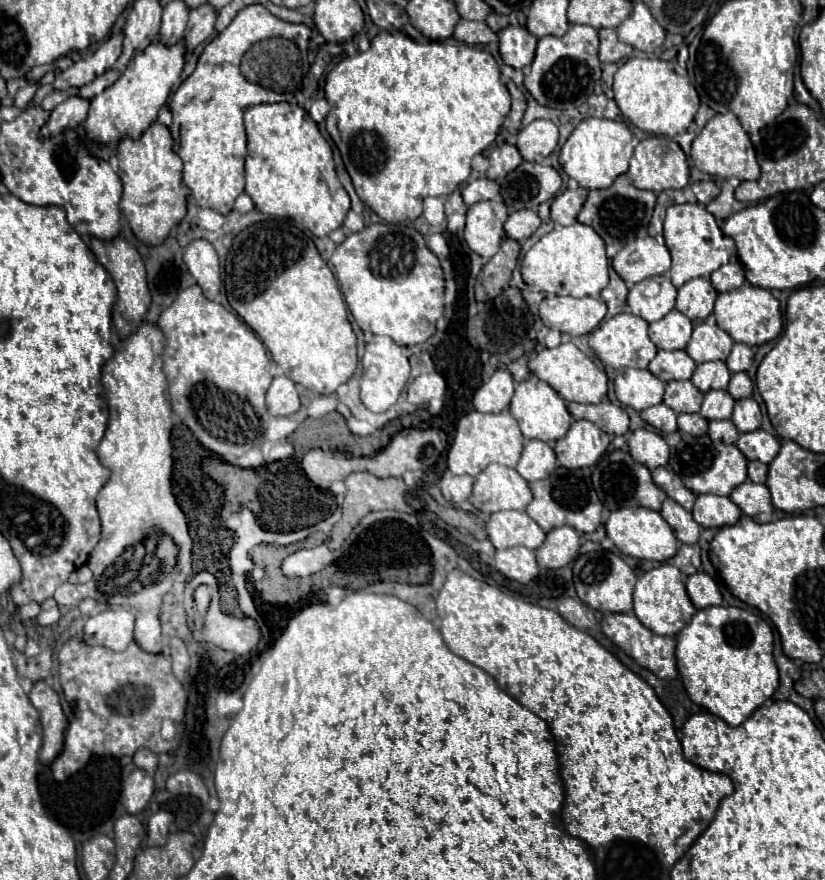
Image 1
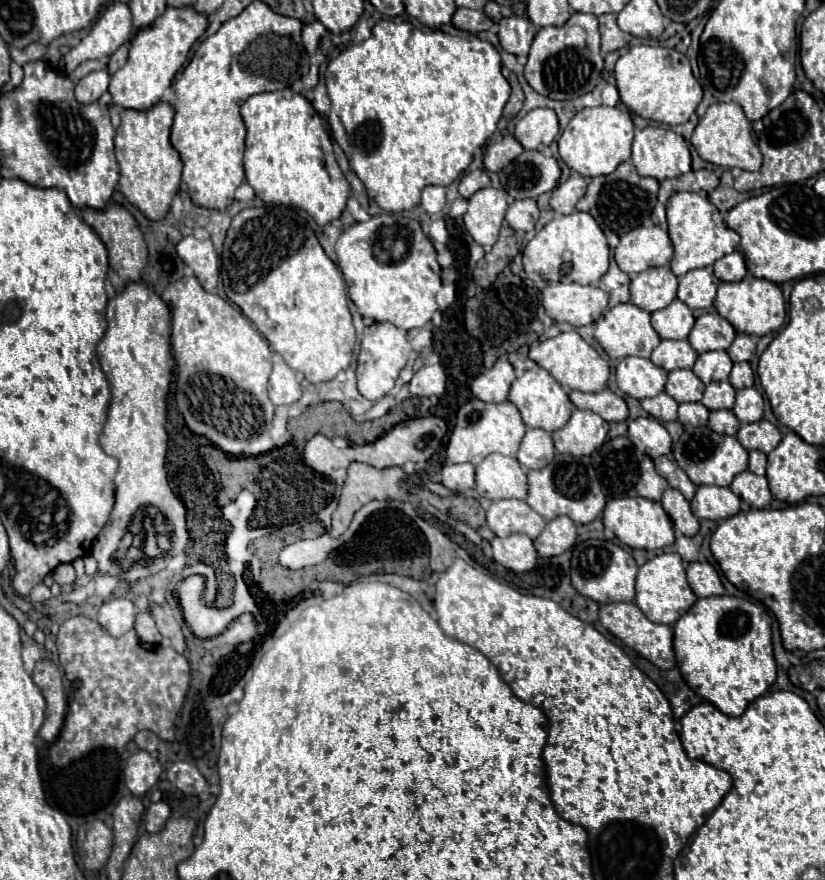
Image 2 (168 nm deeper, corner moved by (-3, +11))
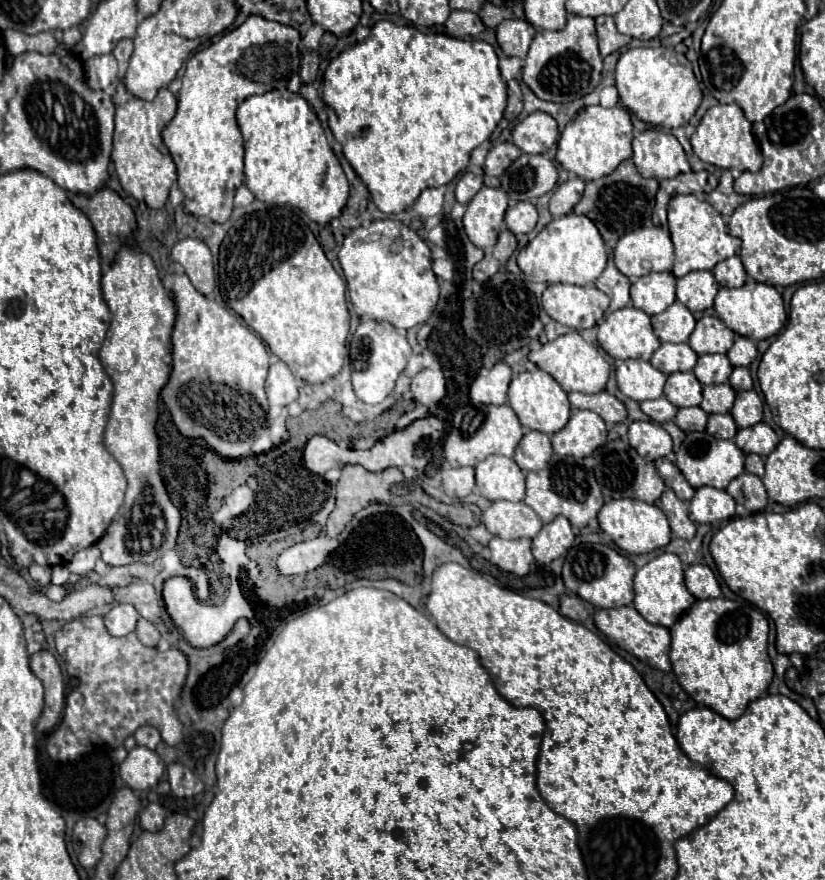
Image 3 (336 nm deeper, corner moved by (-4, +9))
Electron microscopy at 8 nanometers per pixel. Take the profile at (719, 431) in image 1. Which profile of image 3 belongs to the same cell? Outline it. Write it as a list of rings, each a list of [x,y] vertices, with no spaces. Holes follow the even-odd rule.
[[[709,414],[707,432],[717,438],[733,438],[737,434],[737,424],[731,414]]]

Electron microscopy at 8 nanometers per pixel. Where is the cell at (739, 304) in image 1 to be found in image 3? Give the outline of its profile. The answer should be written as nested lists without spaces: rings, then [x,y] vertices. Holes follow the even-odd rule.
[[[747,278],[747,282],[741,288],[725,288],[725,286],[719,288],[715,296],[715,312],[725,322],[727,328],[751,340],[763,340],[775,336],[785,326],[787,320],[781,294],[773,286],[761,284],[753,278]]]

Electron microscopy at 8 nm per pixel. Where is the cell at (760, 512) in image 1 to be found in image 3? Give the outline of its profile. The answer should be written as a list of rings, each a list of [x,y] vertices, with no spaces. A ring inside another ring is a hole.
[[[743,472],[735,480],[731,480],[727,492],[735,498],[735,502],[743,504],[751,512],[759,512],[767,506],[767,492],[761,478],[749,472]]]

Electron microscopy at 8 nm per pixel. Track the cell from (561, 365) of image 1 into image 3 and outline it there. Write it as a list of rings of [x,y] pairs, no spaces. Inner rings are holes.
[[[569,332],[565,336],[559,336],[553,342],[543,344],[537,352],[529,352],[529,360],[533,364],[537,364],[541,370],[545,370],[547,374],[551,374],[565,392],[597,394],[601,390],[605,390],[609,370],[611,370],[607,360],[599,354],[599,350],[593,344],[585,342],[579,336],[579,332]]]

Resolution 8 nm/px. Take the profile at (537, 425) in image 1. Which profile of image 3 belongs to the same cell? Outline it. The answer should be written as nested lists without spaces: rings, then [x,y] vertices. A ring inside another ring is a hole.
[[[543,370],[523,372],[511,380],[511,384],[509,384],[509,406],[519,416],[523,428],[545,432],[549,436],[549,440],[551,440],[551,434],[553,436],[555,432],[559,432],[569,422],[569,412],[571,412],[567,392]]]

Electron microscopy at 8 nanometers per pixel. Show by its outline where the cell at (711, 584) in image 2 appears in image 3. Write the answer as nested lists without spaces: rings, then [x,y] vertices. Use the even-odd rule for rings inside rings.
[[[691,564],[685,568],[685,584],[689,588],[689,592],[699,598],[719,598],[721,596],[721,588],[719,582],[713,574],[713,570],[705,564]]]

